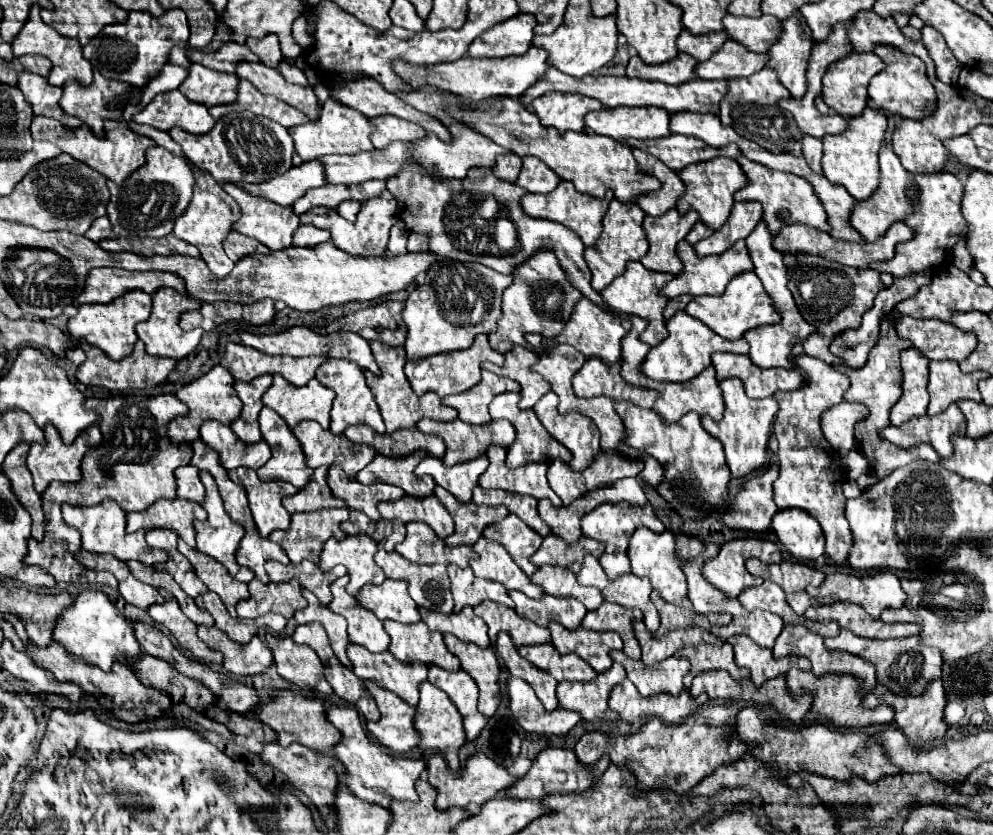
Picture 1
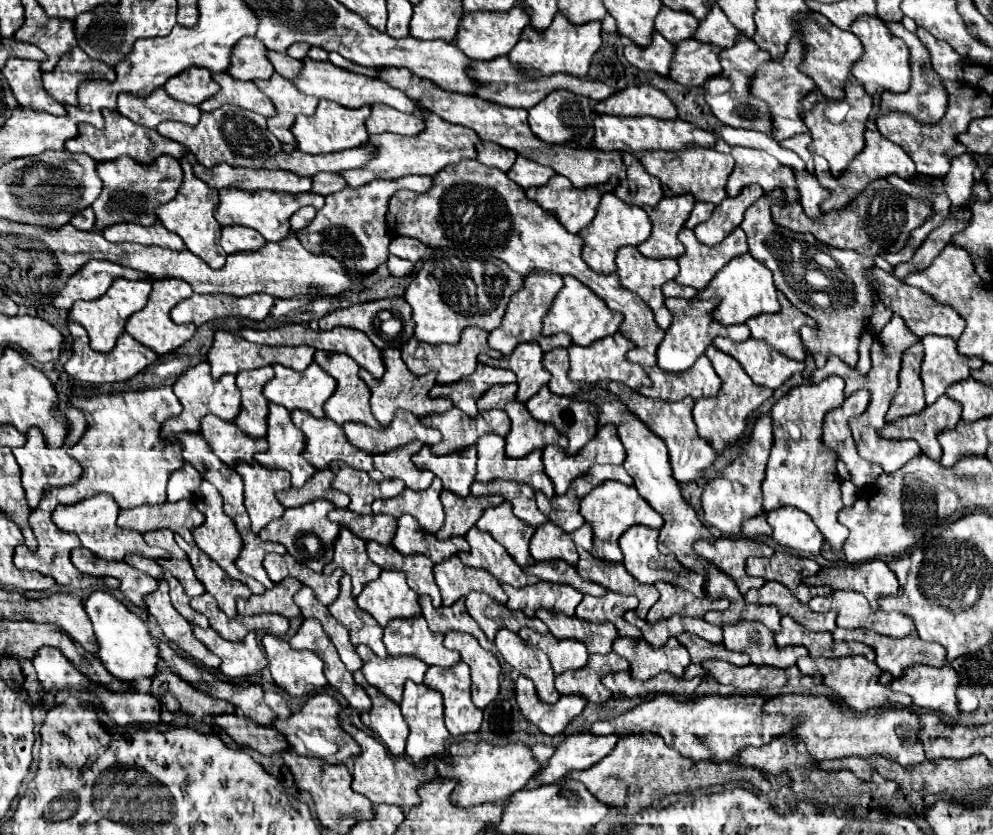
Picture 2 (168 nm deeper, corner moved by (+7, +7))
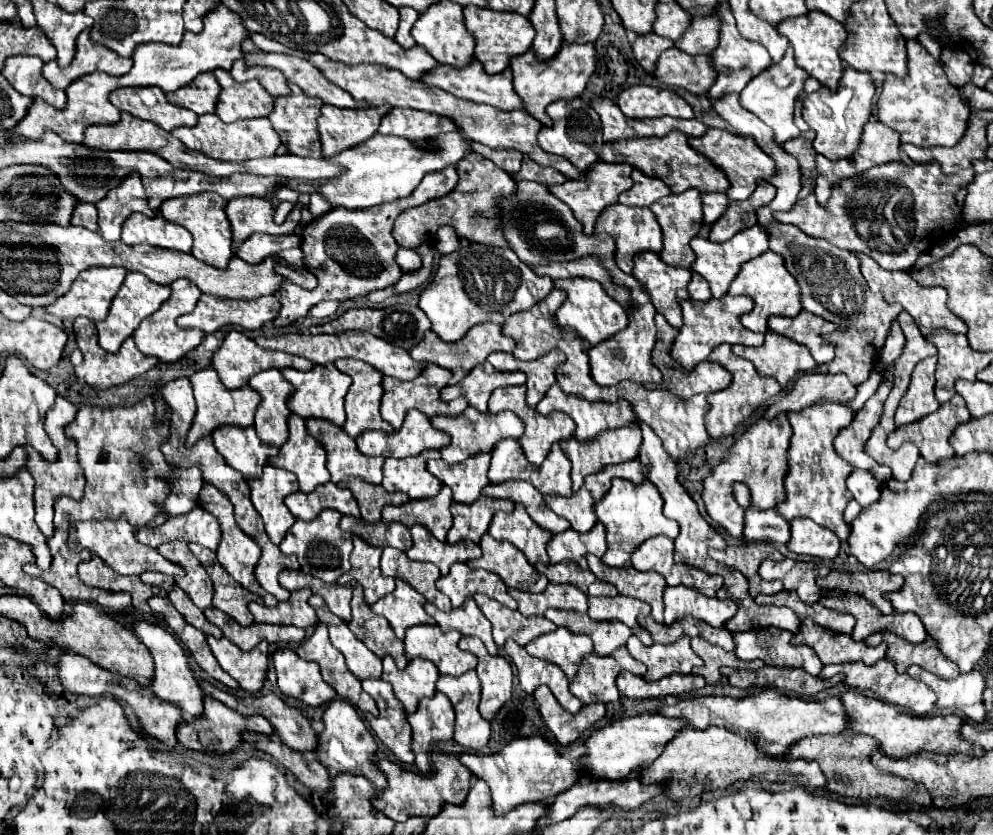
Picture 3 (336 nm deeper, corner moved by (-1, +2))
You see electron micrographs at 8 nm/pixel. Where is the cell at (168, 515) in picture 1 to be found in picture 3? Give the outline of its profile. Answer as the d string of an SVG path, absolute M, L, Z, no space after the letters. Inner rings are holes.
M196 506L188 514L168 518L158 528L148 528L148 526L138 528L136 540L152 548L158 548L164 542L184 540L216 550L220 544L220 526L212 514L208 514L202 506Z

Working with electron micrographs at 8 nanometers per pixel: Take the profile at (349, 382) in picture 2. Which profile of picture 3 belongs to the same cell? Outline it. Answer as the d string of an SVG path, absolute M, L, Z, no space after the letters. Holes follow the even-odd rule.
M336 360L338 370L346 372L352 378L352 386L346 394L346 424L344 430L348 436L356 438L366 430L382 430L390 434L394 428L380 416L380 398L382 390L382 374L362 362L362 360Z

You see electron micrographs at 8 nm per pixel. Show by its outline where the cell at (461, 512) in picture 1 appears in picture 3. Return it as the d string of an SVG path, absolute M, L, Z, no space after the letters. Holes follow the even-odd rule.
M480 496L472 504L452 502L450 512L454 516L454 524L448 532L448 542L456 544L460 540L472 540L478 544L482 534L488 530L492 516L496 512L510 514L512 510L514 510L512 500L498 500L498 498L490 498L490 496Z

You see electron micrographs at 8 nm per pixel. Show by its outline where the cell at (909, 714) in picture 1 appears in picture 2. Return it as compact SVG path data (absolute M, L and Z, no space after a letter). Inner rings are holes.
M914 665L906 669L906 685L902 685L902 691L912 697L914 705L936 711L942 719L956 719L958 681L960 679L950 665L944 665L940 669Z

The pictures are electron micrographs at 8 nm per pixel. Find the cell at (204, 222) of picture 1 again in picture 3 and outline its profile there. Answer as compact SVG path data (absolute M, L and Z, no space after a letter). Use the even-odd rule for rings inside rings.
M190 196L188 200L184 198L174 198L174 200L166 200L160 206L160 212L164 214L166 220L176 222L180 226L184 226L192 236L194 236L194 246L192 246L192 254L214 266L214 268L224 268L228 266L230 258L232 258L232 230L230 230L230 222L226 218L226 212L220 204L214 204L212 200L208 200L208 196Z

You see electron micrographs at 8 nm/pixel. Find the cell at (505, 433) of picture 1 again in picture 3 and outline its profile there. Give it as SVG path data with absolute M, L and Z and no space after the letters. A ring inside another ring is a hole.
M468 406L460 416L454 416L454 418L436 416L430 422L436 430L442 430L442 432L450 434L450 438L452 438L452 442L440 450L442 460L446 460L448 464L458 464L474 454L480 454L480 452L492 452L496 442L500 442L504 438L520 438L524 434L524 424L516 414L512 414L512 412L480 414L478 410L472 410L472 406Z

